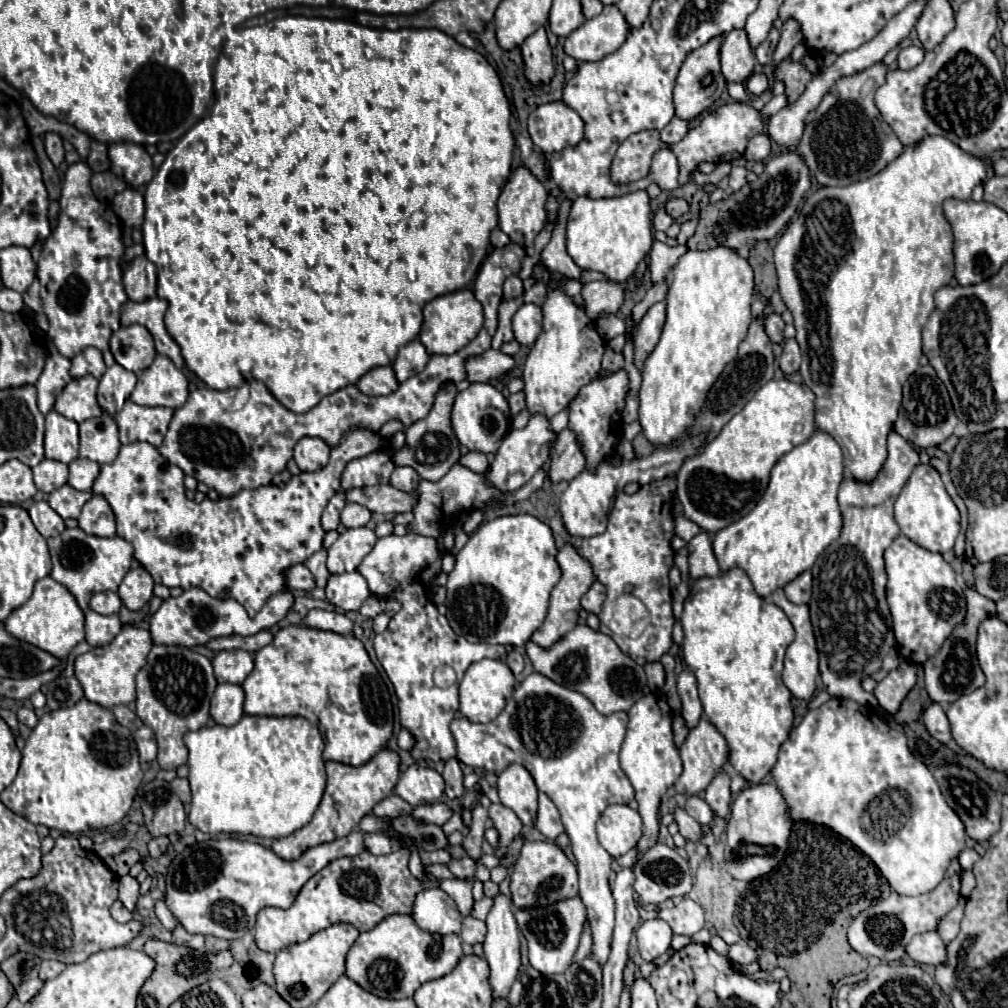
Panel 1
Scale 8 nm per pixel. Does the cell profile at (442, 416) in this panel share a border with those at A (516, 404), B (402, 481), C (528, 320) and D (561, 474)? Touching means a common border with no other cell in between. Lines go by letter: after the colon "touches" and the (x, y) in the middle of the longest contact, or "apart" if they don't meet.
A: apart
B: touches (410, 468)
C: apart
D: apart

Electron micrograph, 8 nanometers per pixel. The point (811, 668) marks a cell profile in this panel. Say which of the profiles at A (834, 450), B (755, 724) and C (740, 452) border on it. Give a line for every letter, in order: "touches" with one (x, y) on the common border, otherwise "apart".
A: touches (774, 591)
B: touches (787, 646)
C: apart

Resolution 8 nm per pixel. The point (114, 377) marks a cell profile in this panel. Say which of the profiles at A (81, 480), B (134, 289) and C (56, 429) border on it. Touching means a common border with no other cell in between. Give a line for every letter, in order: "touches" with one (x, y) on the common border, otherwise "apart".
A: apart
B: apart
C: apart

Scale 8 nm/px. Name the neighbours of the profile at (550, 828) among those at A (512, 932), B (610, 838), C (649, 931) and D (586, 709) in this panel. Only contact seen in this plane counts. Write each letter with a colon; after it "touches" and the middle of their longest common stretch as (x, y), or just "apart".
A: apart
B: apart
C: apart
D: touches (555, 807)

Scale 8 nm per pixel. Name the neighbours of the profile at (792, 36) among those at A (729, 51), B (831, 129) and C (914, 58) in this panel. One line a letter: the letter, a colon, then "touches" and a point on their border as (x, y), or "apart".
A: apart
B: apart
C: apart

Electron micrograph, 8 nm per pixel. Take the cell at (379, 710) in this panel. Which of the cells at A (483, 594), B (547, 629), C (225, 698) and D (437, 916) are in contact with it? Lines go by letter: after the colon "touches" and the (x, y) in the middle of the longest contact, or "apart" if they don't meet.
A: apart
B: apart
C: touches (244, 698)
D: apart

